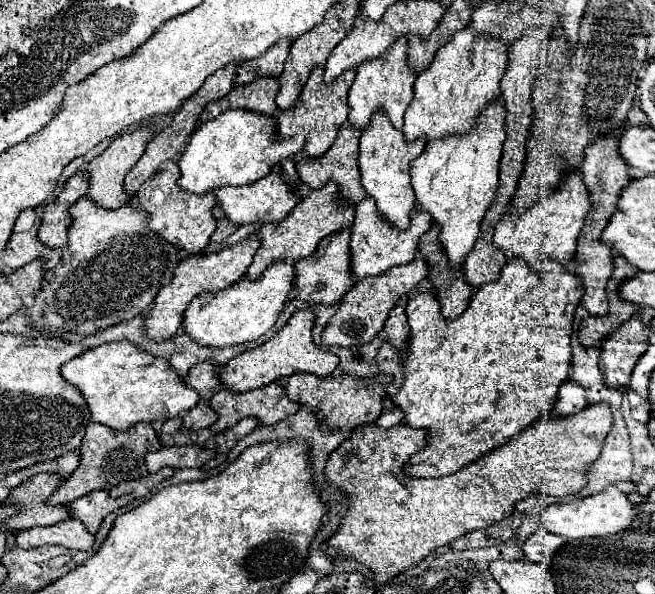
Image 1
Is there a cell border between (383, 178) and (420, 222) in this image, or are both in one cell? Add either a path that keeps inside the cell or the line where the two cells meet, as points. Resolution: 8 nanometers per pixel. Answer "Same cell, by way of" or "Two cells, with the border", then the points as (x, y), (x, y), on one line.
Two cells, with the border (367, 196), (373, 197), (376, 200), (379, 212), (401, 230), (408, 229), (410, 213), (416, 205)

